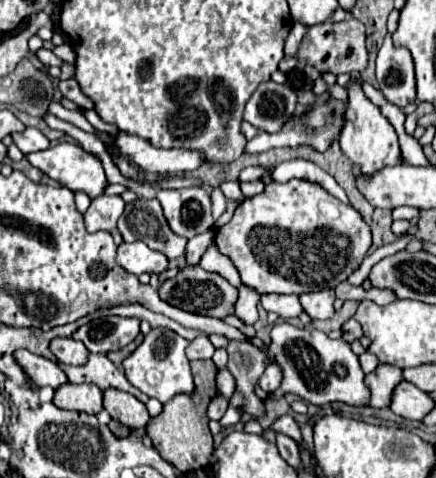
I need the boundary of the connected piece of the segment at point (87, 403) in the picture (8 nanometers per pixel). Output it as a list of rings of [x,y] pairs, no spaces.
[[[65,383],[55,389],[53,403],[59,409],[75,409],[87,413],[99,413],[103,409],[103,393],[93,383]]]

